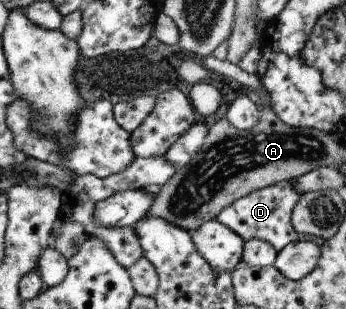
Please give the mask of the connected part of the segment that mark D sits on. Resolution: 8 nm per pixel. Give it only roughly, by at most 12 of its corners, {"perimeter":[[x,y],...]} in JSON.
{"perimeter":[[273,183],[236,199],[216,220],[278,251],[298,239],[299,195]]}

